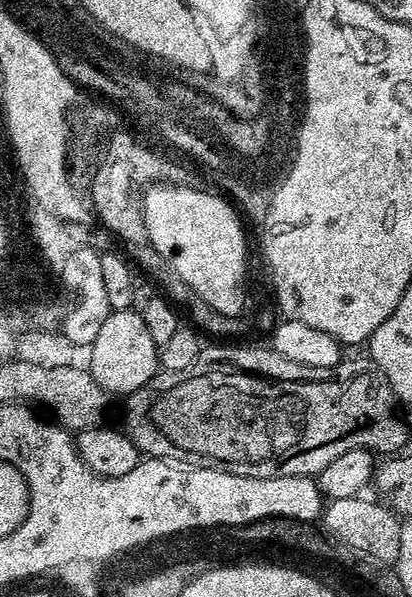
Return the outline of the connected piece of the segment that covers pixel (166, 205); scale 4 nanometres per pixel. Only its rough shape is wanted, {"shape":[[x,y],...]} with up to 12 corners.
{"shape":[[151,184],[148,244],[208,307],[248,305],[244,221],[225,196]]}

